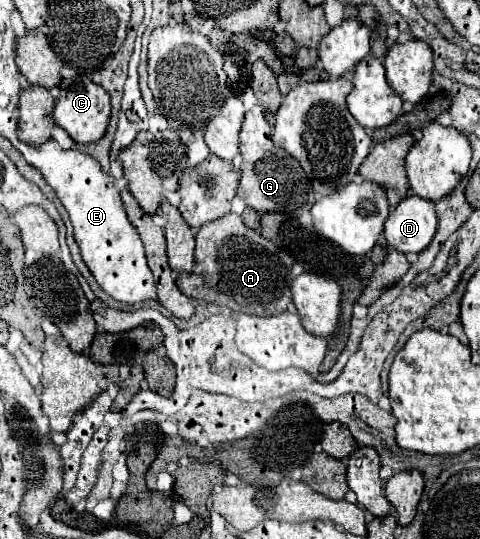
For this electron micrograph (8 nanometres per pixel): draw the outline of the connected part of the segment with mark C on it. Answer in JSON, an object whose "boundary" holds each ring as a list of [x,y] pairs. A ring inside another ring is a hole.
{"boundary":[[[78,74],[74,78],[64,78],[58,88],[60,88],[60,98],[56,100],[56,106],[52,112],[54,122],[60,128],[64,128],[70,134],[70,138],[78,144],[88,144],[88,142],[100,140],[104,136],[108,120],[110,120],[110,94],[102,86],[94,84],[84,74]]]}

